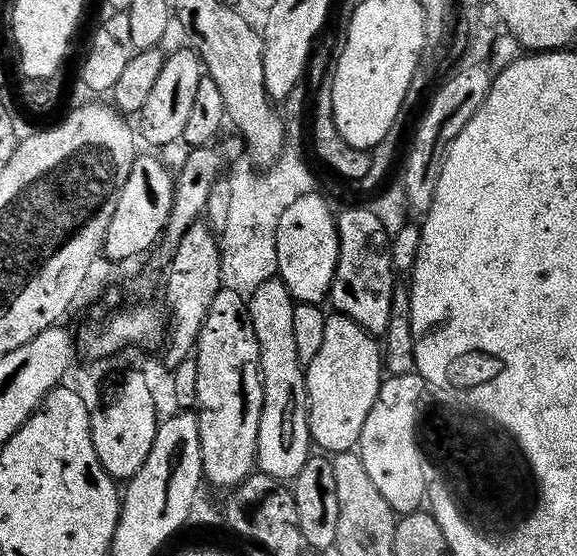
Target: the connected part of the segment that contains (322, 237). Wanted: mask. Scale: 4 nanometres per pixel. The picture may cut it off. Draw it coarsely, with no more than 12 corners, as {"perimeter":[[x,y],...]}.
{"perimeter":[[301,196],[273,233],[278,281],[299,304],[330,295],[337,218]]}

